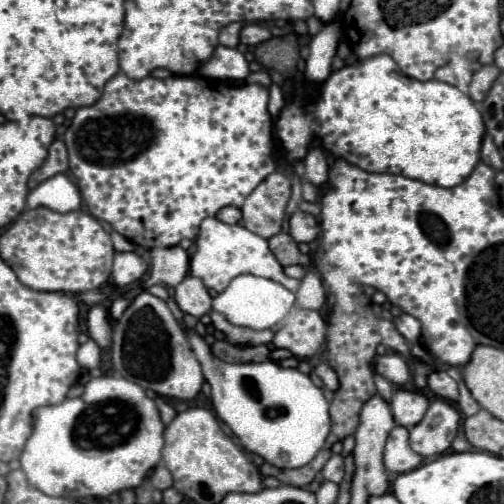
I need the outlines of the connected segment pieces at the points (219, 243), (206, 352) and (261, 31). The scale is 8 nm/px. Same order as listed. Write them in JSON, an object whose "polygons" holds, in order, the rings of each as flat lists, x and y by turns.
{"polygons":[[[207,217,201,223,199,235,195,239,195,253,191,257,191,275,199,277,209,289,223,291,231,279,243,273,273,279,293,293,299,287,297,279,291,279,283,273,283,267,279,265,279,261,273,257,273,253,267,247,267,239,257,237,255,233,251,233,249,229,241,225,227,225,215,217]],[[185,329,189,345,193,347,195,357,201,363,203,375,211,385,211,403,217,417,231,427,235,437,243,443,241,447,249,453,263,457,267,463,279,469,299,469,307,465,325,445,329,435,329,403,325,401,323,391,311,381,309,375,301,373,299,369,281,367,275,361,263,363,225,363,217,359,211,347,205,343,203,337,197,335,195,329]],[[245,23,243,29,241,29,241,43,245,43,245,45,263,43,263,41,267,41,269,37,271,37,271,33,269,33,265,27,257,25,257,23]]]}

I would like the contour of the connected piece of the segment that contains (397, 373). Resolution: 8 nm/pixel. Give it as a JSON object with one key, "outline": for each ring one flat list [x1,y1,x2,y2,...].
{"outline":[[395,352,376,356,375,371,393,385,403,385,409,379,410,368,406,360]]}

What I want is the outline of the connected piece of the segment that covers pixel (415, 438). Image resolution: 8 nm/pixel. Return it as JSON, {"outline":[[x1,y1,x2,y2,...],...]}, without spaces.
{"outline":[[433,399,425,417,409,429,411,449,423,457,435,457,449,449,459,431,461,415,447,399]]}

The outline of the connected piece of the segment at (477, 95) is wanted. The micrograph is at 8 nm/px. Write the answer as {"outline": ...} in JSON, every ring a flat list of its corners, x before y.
{"outline":[[483,65,479,71,473,73,471,85,469,85,469,97,473,101,483,101,485,93,489,91,489,85,497,79,497,73,501,73,495,65]]}

